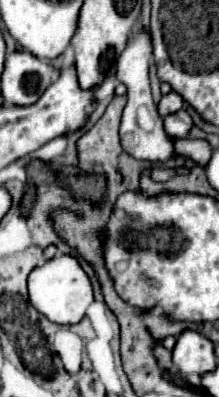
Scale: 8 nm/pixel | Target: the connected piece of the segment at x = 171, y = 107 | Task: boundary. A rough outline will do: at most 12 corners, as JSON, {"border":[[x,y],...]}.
{"border":[[176,91],[158,103],[162,117],[182,109],[182,97]]}

